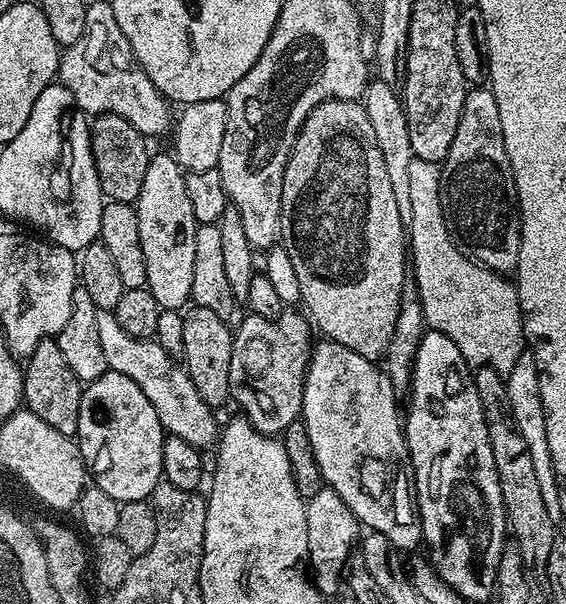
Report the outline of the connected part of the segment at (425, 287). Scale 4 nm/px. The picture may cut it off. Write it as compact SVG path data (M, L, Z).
M417 157L409 163L411 217L405 231L409 239L409 266L424 320L430 329L449 336L472 367L488 366L506 376L525 352L519 292L514 281L468 258L451 239L441 208L440 169L440 163Z

